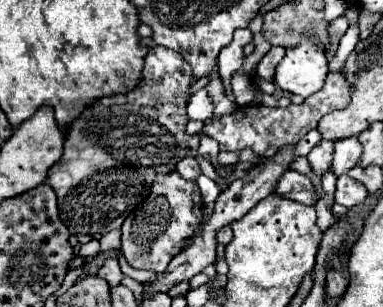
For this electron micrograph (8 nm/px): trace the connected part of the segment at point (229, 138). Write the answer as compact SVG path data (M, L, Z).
M330 71L326 75L326 83L324 87L306 97L300 105L288 105L284 109L270 109L264 105L252 105L252 107L242 107L232 115L226 115L222 119L208 119L204 121L204 133L214 137L220 143L222 151L238 151L244 147L250 147L256 155L260 157L272 157L282 145L288 143L298 143L310 129L318 127L318 121L336 111L336 109L344 109L350 103L350 91L348 91L348 83L346 83L346 75L344 71Z

